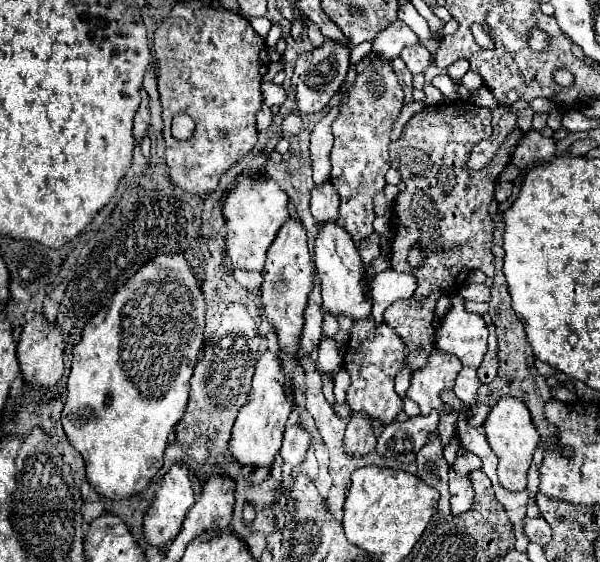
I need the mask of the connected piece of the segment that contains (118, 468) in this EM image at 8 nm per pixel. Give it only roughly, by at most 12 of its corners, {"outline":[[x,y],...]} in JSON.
{"outline":[[157,255],[73,349],[61,413],[99,495],[147,489],[205,299]]}

